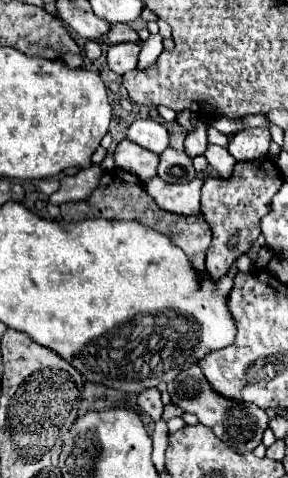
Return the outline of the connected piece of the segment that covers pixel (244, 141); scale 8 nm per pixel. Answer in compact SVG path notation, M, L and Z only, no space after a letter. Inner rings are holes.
M245 128L231 136L229 140L229 154L235 160L255 160L263 158L271 144L271 132L269 128Z

